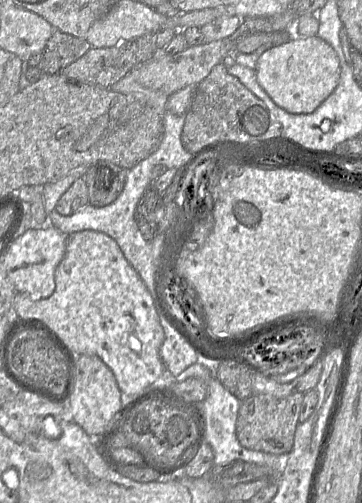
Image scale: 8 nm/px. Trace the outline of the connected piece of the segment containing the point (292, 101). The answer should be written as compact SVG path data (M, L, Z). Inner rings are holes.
M317 35L293 38L267 49L255 66L258 84L273 102L291 114L310 114L335 90L340 63L334 49Z

